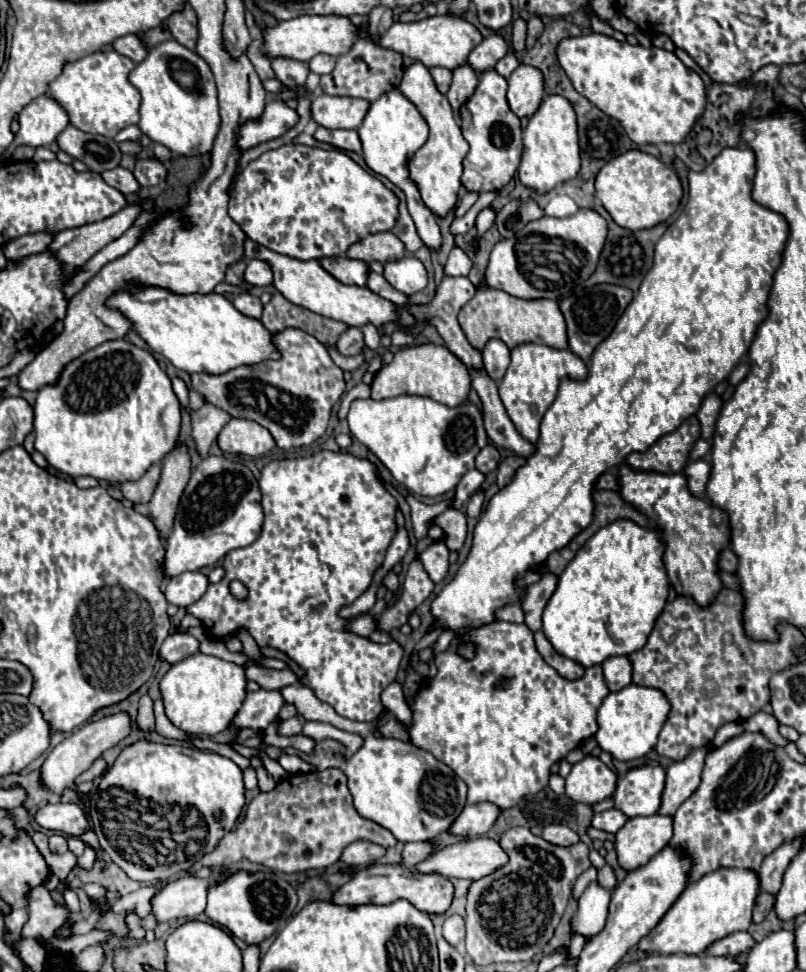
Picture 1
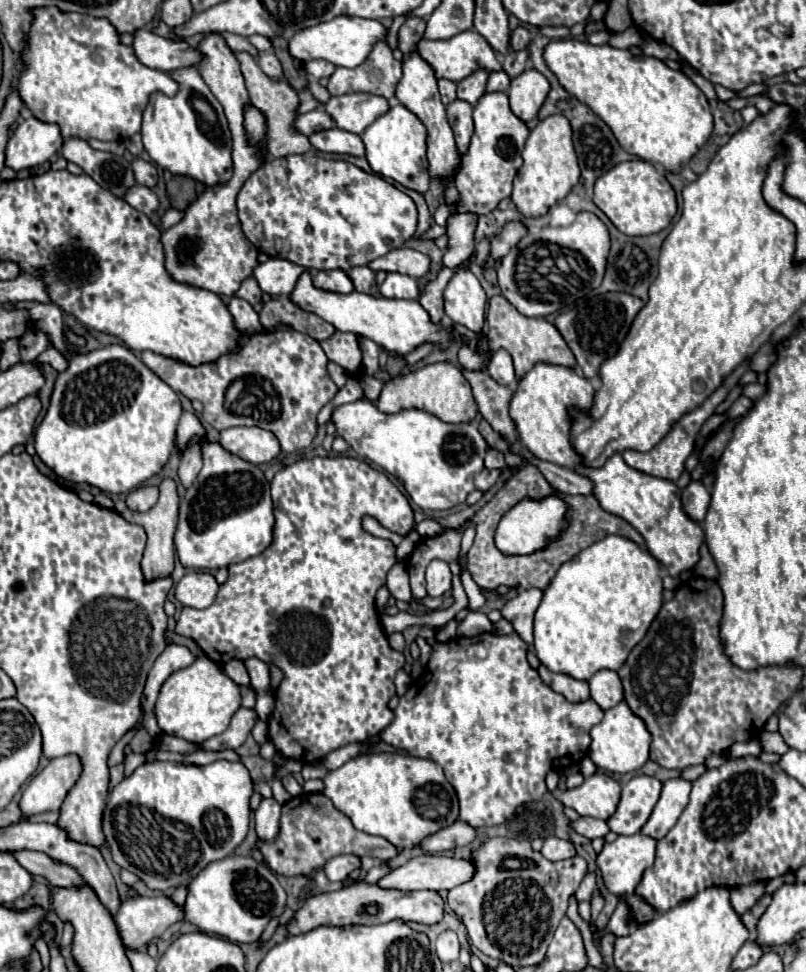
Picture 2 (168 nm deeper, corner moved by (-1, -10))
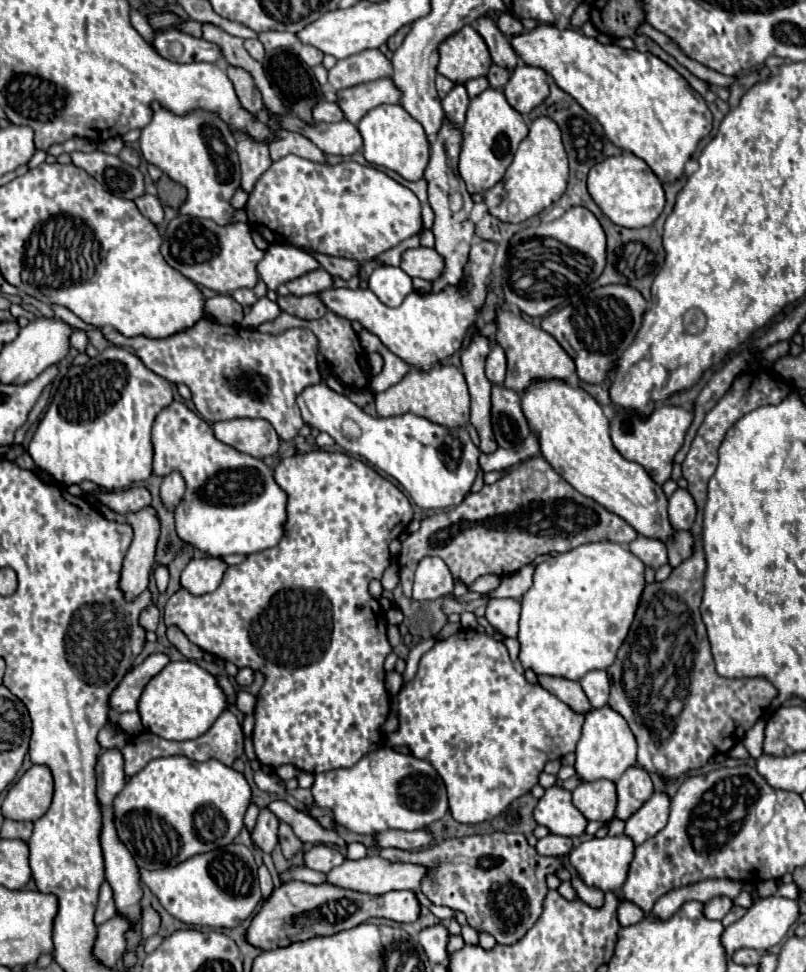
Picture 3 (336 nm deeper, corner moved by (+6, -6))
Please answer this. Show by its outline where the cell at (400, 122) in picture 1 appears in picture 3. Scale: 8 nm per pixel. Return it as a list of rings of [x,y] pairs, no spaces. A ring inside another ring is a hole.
[[[382,104],[370,110],[358,122],[358,132],[362,134],[364,140],[362,154],[370,164],[388,168],[400,174],[404,180],[420,180],[424,176],[430,158],[426,134],[422,130],[422,124],[414,122],[414,118],[410,118],[410,114],[406,114],[406,110],[402,110],[400,104]]]

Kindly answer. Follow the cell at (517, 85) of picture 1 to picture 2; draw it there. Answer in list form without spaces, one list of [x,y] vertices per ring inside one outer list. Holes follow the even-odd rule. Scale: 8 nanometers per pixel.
[[[525,70],[521,76],[511,80],[511,86],[507,90],[513,114],[523,122],[531,122],[543,106],[549,90],[549,80],[541,72]]]

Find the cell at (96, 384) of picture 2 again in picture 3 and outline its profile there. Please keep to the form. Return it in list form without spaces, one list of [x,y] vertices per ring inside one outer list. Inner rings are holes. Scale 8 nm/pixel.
[[[108,346],[96,358],[90,358],[84,366],[72,366],[60,382],[44,418],[40,420],[28,454],[36,466],[52,474],[60,486],[80,484],[90,480],[106,490],[124,490],[132,482],[142,482],[152,474],[152,440],[150,430],[156,416],[170,406],[172,388],[162,376],[148,370],[140,358],[120,346]]]

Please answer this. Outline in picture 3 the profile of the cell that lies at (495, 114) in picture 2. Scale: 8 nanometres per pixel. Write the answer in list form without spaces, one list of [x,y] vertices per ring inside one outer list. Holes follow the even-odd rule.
[[[488,88],[484,90],[482,94],[478,94],[476,98],[470,100],[470,106],[468,106],[468,112],[466,112],[466,120],[464,120],[464,126],[462,126],[462,152],[460,152],[460,176],[462,180],[466,182],[466,188],[470,194],[484,194],[486,190],[490,190],[490,186],[498,184],[506,172],[506,168],[510,166],[516,150],[518,150],[518,144],[526,138],[528,134],[528,126],[522,118],[520,112],[516,112],[508,102],[506,102],[506,96],[502,90],[498,88]]]

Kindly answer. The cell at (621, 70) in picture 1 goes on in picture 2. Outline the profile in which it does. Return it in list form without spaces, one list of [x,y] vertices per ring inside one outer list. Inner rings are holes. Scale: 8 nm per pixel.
[[[555,40],[543,50],[545,64],[557,76],[559,84],[585,102],[615,134],[621,148],[641,160],[661,164],[667,172],[679,172],[707,142],[713,132],[713,116],[705,94],[679,70],[671,70],[663,60],[649,56],[633,56],[629,50],[619,50],[609,44],[593,46],[585,40]]]

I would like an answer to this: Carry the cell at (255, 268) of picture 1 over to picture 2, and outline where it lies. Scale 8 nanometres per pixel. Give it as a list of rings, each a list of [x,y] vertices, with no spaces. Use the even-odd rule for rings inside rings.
[[[269,258],[253,270],[253,278],[259,282],[261,290],[271,296],[291,294],[299,276],[307,272],[305,266],[289,262],[285,258]]]

